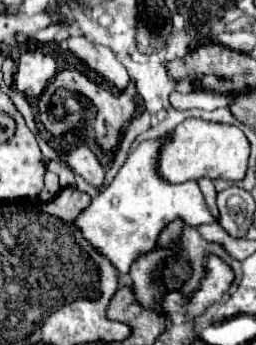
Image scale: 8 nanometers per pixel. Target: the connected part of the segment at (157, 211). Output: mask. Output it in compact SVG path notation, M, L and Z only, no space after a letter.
M164 134L162 138L158 140L152 140L152 142L142 142L130 156L128 160L124 162L124 166L118 170L116 178L110 182L110 186L104 186L90 202L88 208L84 208L78 218L74 220L74 224L78 226L78 230L82 232L82 236L102 254L106 256L112 266L118 270L118 274L128 274L128 268L130 264L144 252L144 250L150 250L156 246L156 240L158 240L158 234L160 230L170 224L174 218L182 218L186 224L190 226L200 226L200 224L210 224L210 222L216 222L216 218L212 214L208 214L208 208L206 208L206 202L204 202L204 196L198 188L198 184L194 180L188 180L188 182L182 182L182 184L170 184L166 180L162 180L156 172L156 158L158 158L158 152L160 152L160 146L164 142L168 134Z

